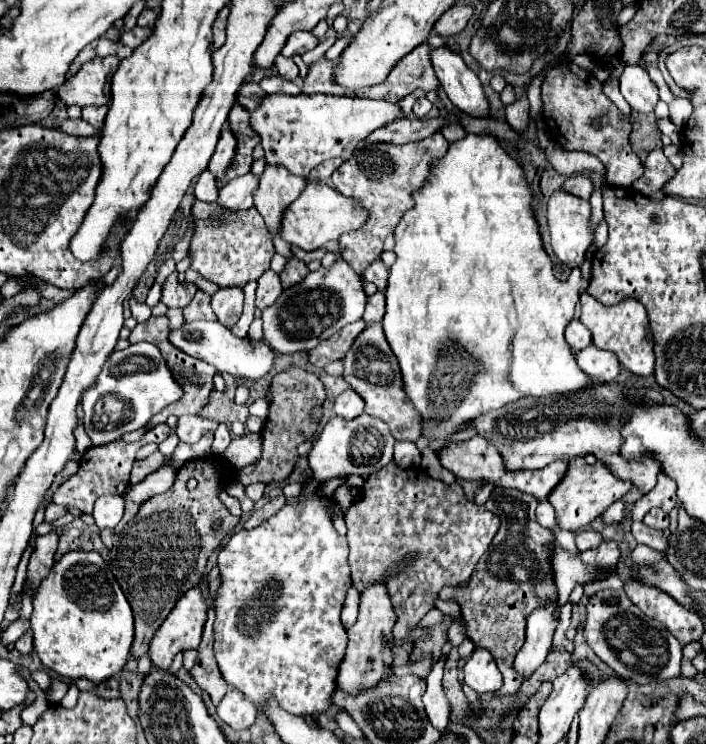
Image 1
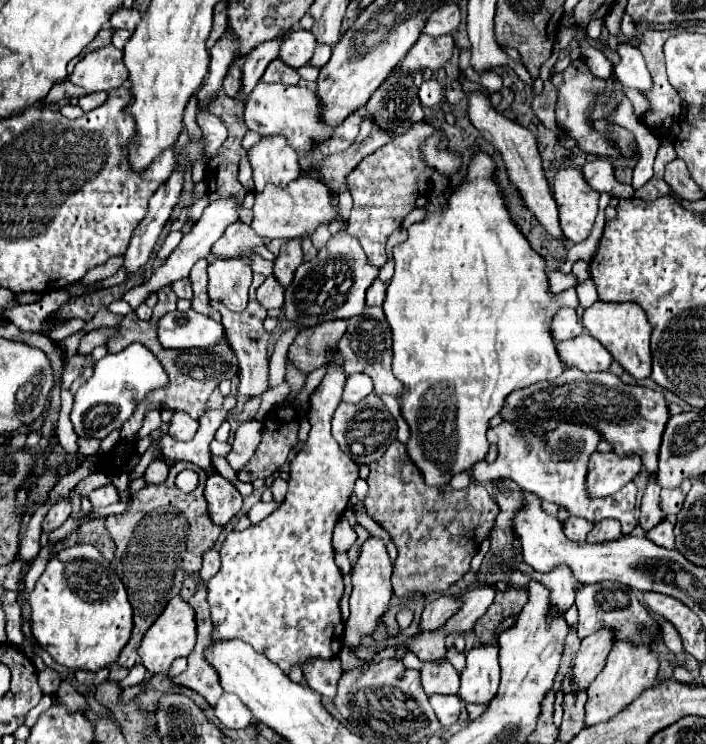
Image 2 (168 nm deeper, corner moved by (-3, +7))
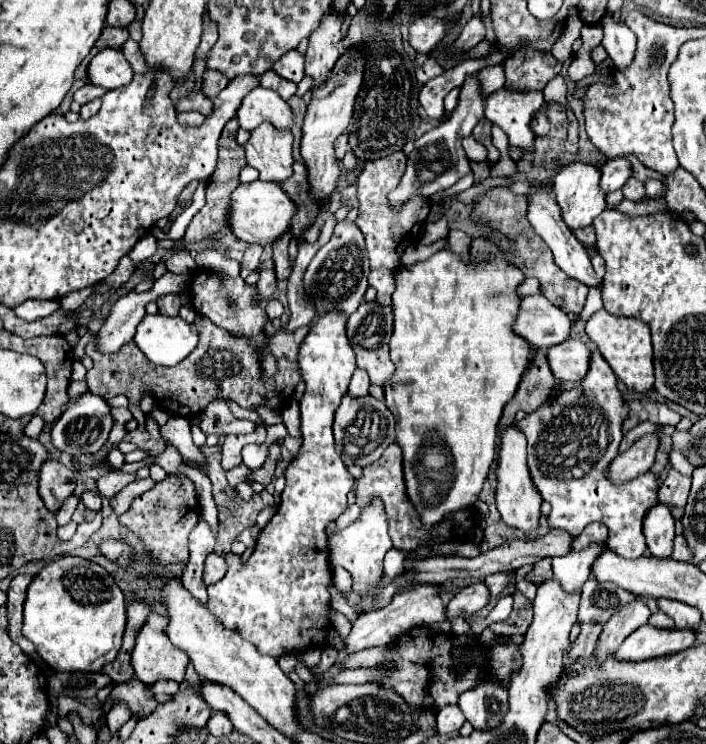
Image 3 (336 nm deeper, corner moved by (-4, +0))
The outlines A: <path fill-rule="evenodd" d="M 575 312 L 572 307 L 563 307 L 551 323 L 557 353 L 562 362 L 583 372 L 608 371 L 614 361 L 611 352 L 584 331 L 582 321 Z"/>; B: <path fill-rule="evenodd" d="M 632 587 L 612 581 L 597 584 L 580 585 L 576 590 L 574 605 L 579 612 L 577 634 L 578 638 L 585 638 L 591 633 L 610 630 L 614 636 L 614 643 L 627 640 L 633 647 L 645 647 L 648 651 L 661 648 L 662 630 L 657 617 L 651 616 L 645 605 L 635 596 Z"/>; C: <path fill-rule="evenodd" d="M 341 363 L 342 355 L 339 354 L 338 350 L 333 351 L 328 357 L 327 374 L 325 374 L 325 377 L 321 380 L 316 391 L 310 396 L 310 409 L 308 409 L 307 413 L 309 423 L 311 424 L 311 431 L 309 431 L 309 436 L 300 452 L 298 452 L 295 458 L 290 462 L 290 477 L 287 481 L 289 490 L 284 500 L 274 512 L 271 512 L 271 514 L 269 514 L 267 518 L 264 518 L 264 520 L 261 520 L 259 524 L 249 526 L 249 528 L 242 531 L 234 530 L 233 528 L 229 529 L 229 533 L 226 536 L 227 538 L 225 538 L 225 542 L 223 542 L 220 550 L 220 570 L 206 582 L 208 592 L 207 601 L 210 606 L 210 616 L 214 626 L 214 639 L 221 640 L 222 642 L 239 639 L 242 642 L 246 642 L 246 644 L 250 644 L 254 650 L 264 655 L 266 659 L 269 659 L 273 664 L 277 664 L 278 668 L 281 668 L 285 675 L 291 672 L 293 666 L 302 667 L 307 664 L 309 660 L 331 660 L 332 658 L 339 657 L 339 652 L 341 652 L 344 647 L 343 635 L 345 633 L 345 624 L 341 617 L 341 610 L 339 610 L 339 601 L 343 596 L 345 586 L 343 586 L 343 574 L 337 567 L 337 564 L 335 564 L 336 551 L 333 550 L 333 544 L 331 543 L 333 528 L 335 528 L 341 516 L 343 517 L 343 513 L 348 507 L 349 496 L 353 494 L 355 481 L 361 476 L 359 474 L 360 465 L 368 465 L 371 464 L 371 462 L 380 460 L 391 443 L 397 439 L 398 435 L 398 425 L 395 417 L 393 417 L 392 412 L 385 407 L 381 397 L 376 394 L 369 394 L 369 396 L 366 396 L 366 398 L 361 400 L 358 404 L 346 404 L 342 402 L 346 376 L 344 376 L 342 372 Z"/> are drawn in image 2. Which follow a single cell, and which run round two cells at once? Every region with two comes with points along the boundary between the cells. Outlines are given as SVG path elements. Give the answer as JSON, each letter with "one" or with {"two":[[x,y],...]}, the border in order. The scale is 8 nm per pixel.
{"A":{"two":[[584,333],[570,339],[556,343]]},"B":"one","C":{"two":[[341,400],[334,409],[330,420],[330,434],[338,446],[359,465]]}}

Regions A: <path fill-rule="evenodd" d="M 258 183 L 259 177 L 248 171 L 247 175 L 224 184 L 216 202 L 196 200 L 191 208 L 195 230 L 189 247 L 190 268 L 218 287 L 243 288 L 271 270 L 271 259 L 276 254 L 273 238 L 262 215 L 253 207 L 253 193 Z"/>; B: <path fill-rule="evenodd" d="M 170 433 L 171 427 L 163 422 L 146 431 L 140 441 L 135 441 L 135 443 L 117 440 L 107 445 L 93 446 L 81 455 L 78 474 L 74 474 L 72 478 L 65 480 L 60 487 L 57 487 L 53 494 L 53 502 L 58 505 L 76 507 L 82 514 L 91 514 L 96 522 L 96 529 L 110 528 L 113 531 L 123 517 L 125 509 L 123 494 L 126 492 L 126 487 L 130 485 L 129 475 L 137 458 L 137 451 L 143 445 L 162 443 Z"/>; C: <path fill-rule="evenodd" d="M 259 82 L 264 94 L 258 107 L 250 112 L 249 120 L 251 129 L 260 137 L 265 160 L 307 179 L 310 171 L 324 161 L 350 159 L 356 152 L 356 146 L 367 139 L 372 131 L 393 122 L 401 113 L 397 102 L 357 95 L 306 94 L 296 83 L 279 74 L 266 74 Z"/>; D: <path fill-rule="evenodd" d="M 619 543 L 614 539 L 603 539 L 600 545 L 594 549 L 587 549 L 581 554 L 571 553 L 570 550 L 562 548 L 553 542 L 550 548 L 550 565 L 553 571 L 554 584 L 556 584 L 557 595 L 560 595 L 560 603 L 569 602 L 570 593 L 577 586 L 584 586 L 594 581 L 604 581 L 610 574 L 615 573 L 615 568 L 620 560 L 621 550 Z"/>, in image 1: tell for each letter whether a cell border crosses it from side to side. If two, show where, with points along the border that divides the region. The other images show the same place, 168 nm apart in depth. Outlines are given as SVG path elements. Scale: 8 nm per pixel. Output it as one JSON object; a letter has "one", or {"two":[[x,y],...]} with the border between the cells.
{"A":{"two":[[214,203],[232,212],[252,206]]},"B":{"two":[[122,495],[102,494],[93,503],[91,514]]},"C":{"two":[[302,91],[296,94],[282,91],[264,94]]},"D":{"two":[[580,554],[579,557],[584,562],[614,570]]}}

